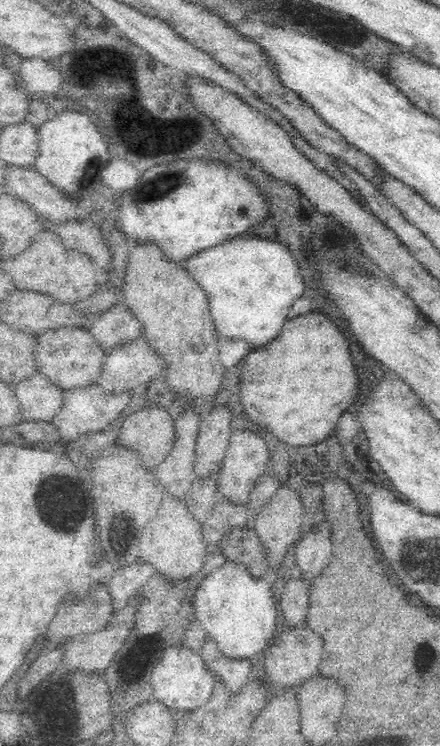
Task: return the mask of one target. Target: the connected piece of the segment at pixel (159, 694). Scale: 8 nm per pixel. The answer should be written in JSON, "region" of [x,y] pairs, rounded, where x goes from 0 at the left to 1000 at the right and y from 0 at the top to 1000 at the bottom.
{"region":[[[382,869],[382,871],[370,871],[370,877],[364,890],[355,893],[355,898],[343,906],[350,938],[373,944],[391,954],[436,957],[436,954],[455,952],[477,938],[489,908],[464,895],[455,879],[427,869]]]}

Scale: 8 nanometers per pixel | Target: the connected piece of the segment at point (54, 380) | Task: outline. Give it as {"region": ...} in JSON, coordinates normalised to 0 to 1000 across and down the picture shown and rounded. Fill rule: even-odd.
{"region":[[[193,437],[132,438],[91,446],[73,464],[73,483],[80,485],[77,499],[91,500],[107,513],[136,524],[214,515],[223,507],[232,480],[230,469],[216,465],[209,452]]]}

